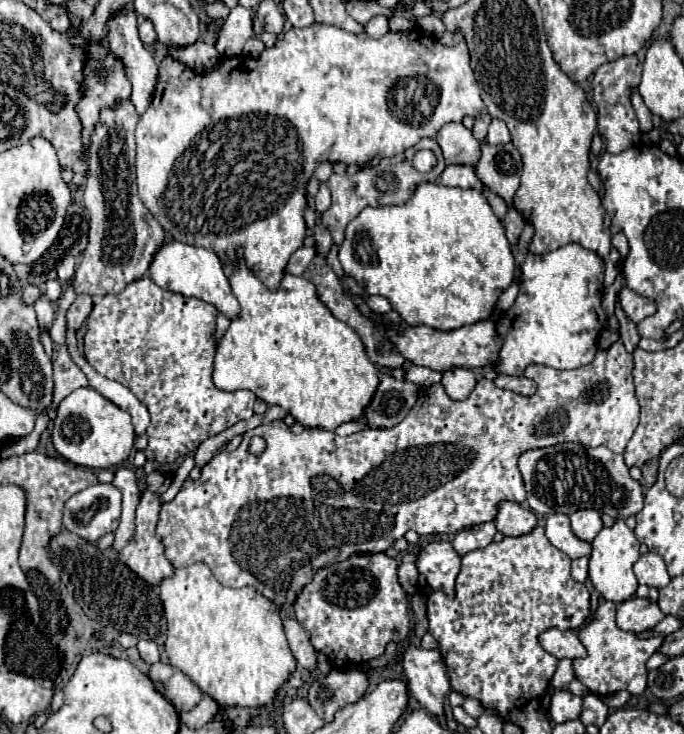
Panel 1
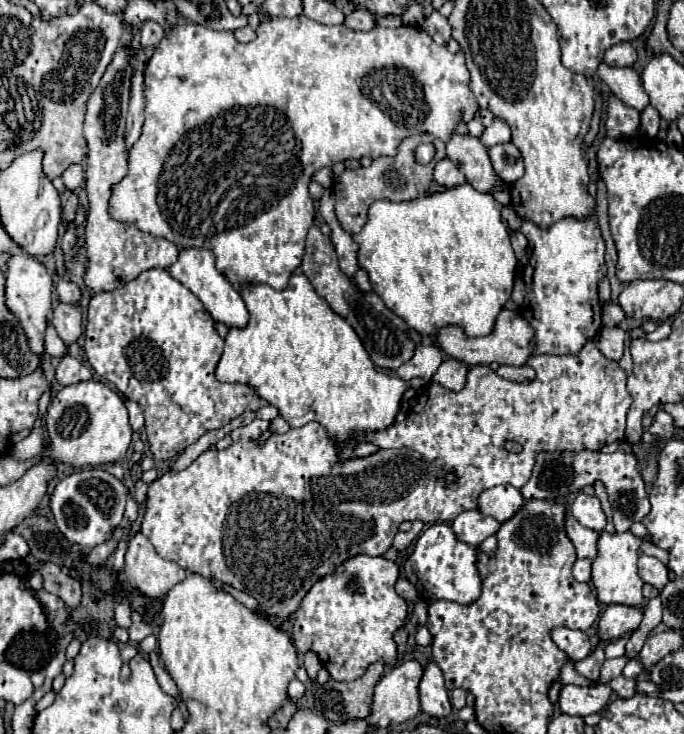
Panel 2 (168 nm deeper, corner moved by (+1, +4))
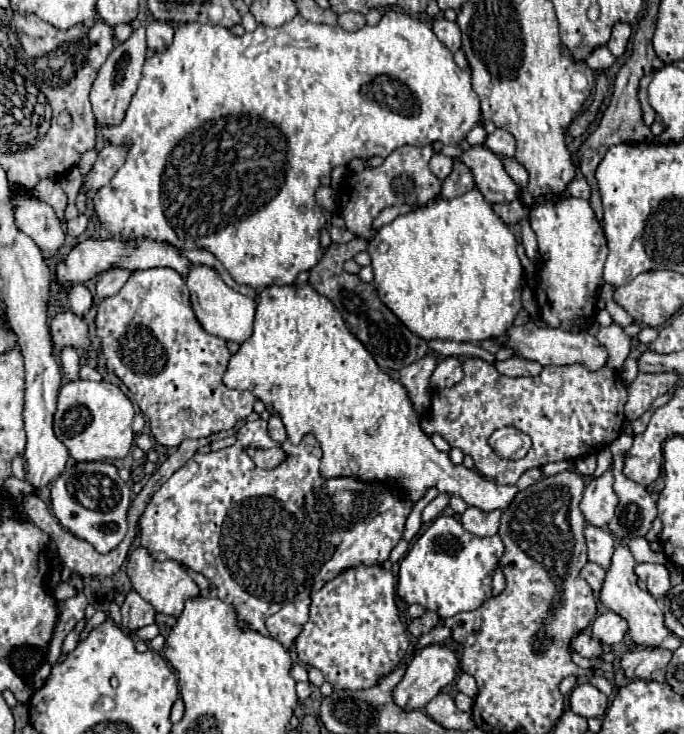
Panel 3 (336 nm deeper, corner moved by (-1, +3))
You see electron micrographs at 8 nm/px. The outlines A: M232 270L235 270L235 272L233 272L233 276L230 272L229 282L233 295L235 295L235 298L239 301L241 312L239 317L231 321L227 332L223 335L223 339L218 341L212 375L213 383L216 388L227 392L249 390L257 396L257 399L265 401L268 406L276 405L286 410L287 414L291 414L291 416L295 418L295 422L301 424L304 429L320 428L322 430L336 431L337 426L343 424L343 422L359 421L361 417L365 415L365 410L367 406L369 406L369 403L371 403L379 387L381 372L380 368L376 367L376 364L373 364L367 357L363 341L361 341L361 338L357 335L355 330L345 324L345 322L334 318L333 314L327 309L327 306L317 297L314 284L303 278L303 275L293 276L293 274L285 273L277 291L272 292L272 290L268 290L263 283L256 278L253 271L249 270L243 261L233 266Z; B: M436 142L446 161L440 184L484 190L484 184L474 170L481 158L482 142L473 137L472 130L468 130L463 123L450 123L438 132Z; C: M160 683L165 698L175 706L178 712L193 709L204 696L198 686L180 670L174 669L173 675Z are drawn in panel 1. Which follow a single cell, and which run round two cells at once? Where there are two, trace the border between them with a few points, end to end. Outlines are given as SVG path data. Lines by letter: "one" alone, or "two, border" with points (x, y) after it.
A: one
B: two, border (446, 165), (455, 163), (471, 165), (473, 167)
C: one

